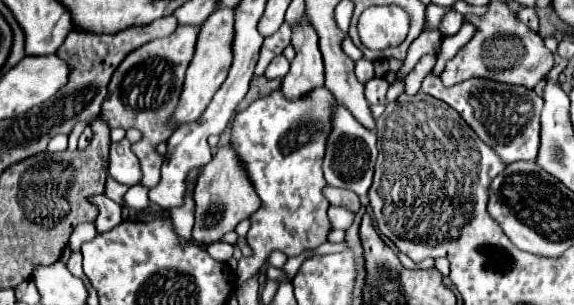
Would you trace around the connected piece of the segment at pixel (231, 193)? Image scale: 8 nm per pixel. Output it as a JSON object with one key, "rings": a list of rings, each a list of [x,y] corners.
{"rings":[[[228,142],[228,146],[220,146],[212,156],[212,160],[206,166],[202,166],[202,172],[194,188],[196,222],[194,222],[192,238],[196,242],[212,244],[220,240],[222,234],[234,230],[238,222],[250,218],[250,214],[256,212],[256,208],[260,208],[260,198],[256,196],[256,190],[248,180],[248,172],[244,172],[244,166],[238,162],[238,158],[240,156],[236,156],[232,142]]]}

